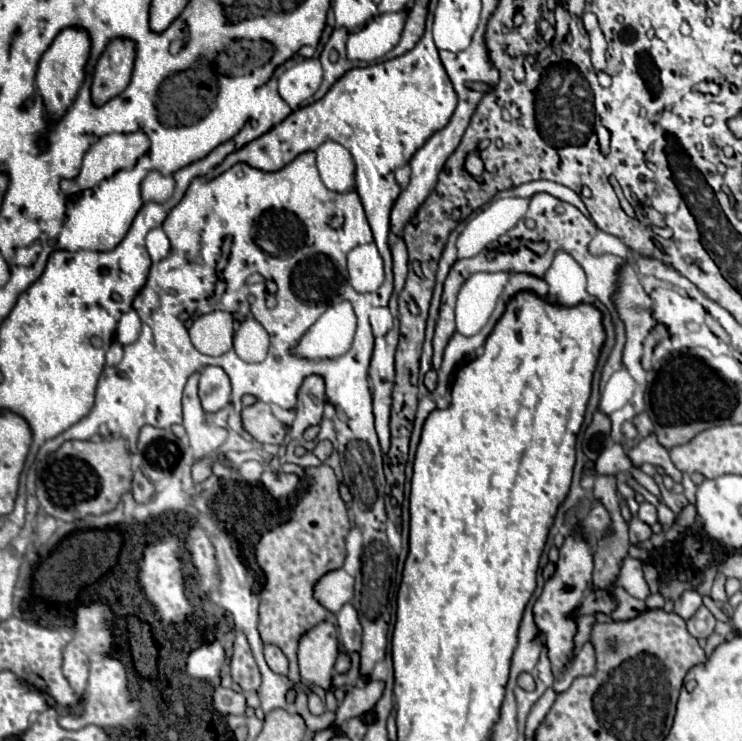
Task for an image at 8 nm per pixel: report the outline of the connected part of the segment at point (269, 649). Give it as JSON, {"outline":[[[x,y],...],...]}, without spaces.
{"outline":[[[266,646],[266,648],[264,648],[264,656],[266,656],[266,662],[268,662],[268,666],[270,666],[272,672],[282,674],[282,676],[288,672],[288,660],[286,660],[286,656],[280,652],[280,648],[276,648],[276,646]]]}

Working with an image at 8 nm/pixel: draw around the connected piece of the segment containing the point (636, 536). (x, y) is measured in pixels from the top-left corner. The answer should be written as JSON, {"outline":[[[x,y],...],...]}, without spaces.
{"outline":[[[632,518],[632,522],[630,522],[630,542],[636,546],[636,544],[648,540],[650,536],[652,536],[650,528],[644,526],[644,522],[640,522],[638,518]]]}

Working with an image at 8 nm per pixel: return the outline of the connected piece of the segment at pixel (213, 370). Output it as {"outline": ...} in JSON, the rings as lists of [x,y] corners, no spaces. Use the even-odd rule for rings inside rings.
{"outline":[[[206,366],[202,370],[198,396],[200,396],[204,412],[214,414],[214,412],[222,410],[224,406],[228,406],[230,404],[230,392],[232,392],[230,378],[222,368]]]}

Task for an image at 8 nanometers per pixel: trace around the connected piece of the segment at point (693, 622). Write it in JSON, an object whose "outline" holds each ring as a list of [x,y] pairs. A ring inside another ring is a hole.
{"outline":[[[700,606],[698,612],[688,620],[688,632],[696,638],[708,638],[714,632],[716,618],[706,606]]]}

